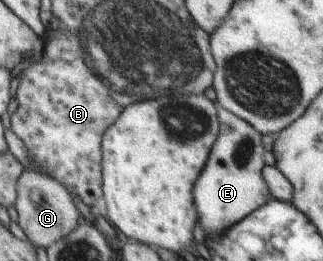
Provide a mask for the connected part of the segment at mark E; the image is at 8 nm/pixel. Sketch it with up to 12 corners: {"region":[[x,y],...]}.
{"region":[[221,107],[193,188],[218,239],[271,199],[262,134]]}

